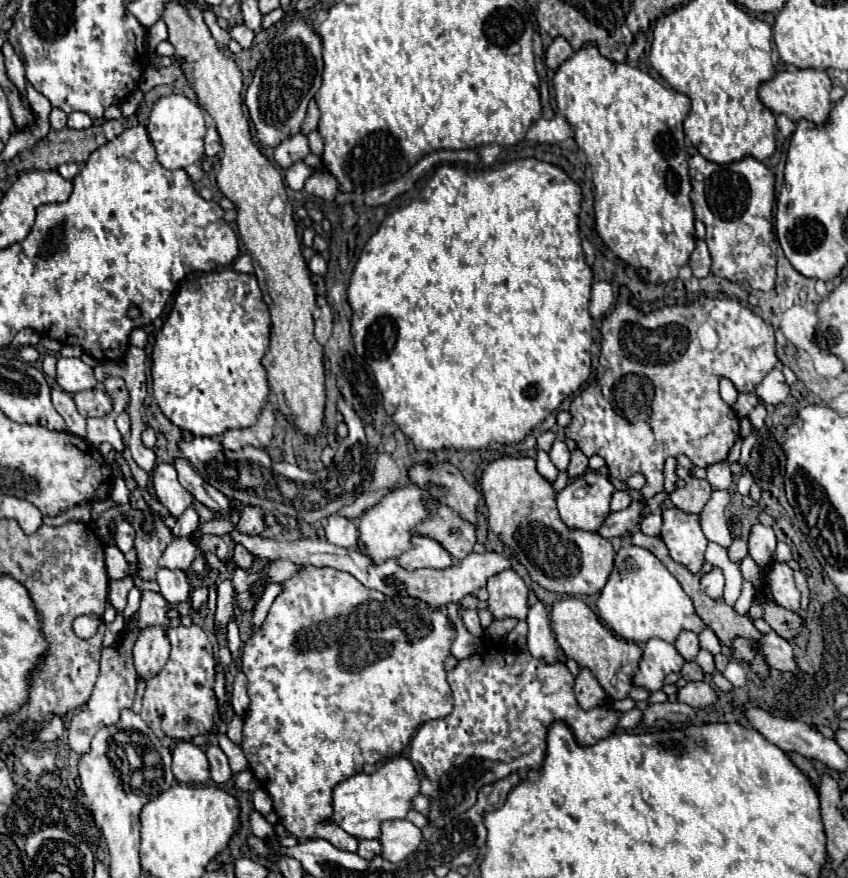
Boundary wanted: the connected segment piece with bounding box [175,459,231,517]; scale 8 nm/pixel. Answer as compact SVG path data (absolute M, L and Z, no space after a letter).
M177 459L175 461L175 469L179 473L179 483L197 499L201 501L203 505L207 505L211 511L215 513L223 513L223 517L229 515L231 511L231 505L229 505L229 499L217 491L215 487L211 487L199 473L193 471L193 467L185 461L185 459Z

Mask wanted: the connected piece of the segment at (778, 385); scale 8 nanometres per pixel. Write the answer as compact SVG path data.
M773 369L755 389L755 393L763 399L765 405L779 405L787 399L789 395L789 385L785 383L785 377L781 369Z

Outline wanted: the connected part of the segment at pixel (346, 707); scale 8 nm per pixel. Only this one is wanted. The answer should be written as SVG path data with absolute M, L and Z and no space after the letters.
M307 567L297 577L285 581L285 591L273 601L267 619L261 629L251 635L251 639L243 647L241 655L241 671L245 673L251 685L251 707L243 719L243 743L241 749L251 765L253 775L259 779L261 787L271 795L275 813L283 819L285 829L297 839L327 839L333 847L343 851L357 851L357 839L343 833L337 825L327 823L331 817L331 789L363 771L365 763L385 763L391 757L401 755L401 751L409 745L415 731L433 719L443 719L451 713L451 689L445 679L443 661L449 655L449 647L455 639L455 629L443 611L431 611L423 601L415 601L413 597L383 597L379 591L363 587L351 573L329 569L329 567Z

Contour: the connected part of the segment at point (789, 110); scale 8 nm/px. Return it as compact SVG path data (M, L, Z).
M785 69L759 85L759 99L775 115L783 113L793 123L797 123L799 119L807 119L819 125L829 117L831 109L829 91L831 91L831 79L823 69Z

